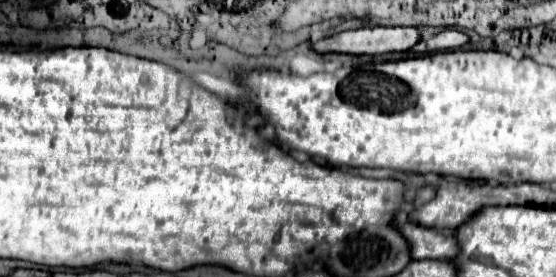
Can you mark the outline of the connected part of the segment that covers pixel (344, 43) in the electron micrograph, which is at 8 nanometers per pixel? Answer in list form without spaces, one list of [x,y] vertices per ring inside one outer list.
[[[362,27],[356,31],[342,31],[328,39],[320,39],[318,43],[314,43],[314,49],[318,53],[336,51],[336,53],[350,53],[350,55],[382,55],[394,51],[410,51],[420,39],[422,37],[416,27]]]

